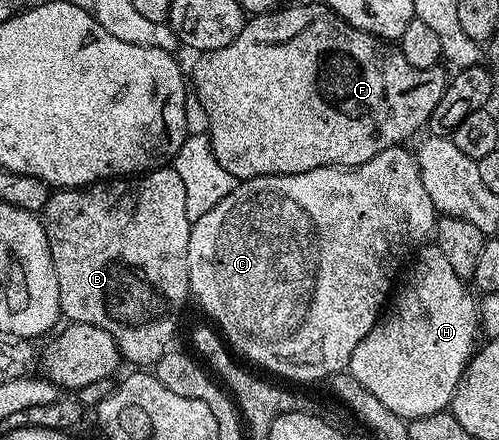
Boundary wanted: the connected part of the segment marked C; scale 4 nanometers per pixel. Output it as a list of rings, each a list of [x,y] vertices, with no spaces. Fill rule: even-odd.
[[[403,145],[391,146],[389,150],[378,152],[370,160],[366,160],[366,164],[351,168],[323,166],[301,174],[271,174],[243,179],[210,212],[193,222],[188,245],[188,284],[191,297],[200,301],[201,308],[226,335],[227,345],[241,359],[249,358],[253,367],[261,366],[262,369],[269,370],[272,374],[281,374],[292,382],[320,382],[323,378],[328,380],[347,367],[354,348],[362,344],[362,340],[380,321],[385,309],[384,301],[387,300],[388,293],[389,298],[393,293],[392,281],[395,280],[400,265],[409,261],[408,250],[415,251],[423,247],[433,237],[438,221],[438,212],[426,192],[426,184],[422,184],[413,151],[404,149],[408,148]]]

